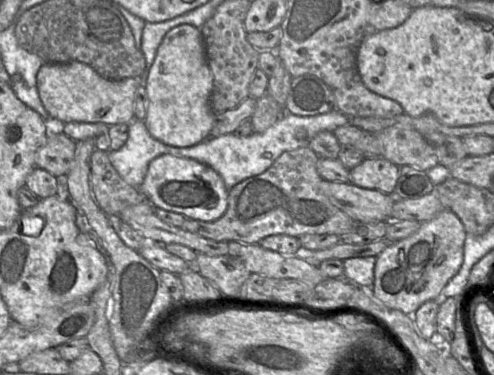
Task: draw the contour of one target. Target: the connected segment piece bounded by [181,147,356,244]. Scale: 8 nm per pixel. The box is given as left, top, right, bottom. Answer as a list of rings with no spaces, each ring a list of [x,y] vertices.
[[[309,147],[282,153],[265,172],[249,177],[229,190],[227,210],[221,218],[212,222],[186,219],[181,228],[215,241],[238,241],[246,244],[258,244],[263,238],[276,234],[297,238],[303,234],[335,234],[345,237],[356,222],[321,192],[322,178],[317,172],[319,158]]]

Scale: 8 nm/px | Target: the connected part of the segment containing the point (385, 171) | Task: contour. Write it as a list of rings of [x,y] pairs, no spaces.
[[[383,157],[365,158],[350,170],[350,183],[393,195],[400,167]]]

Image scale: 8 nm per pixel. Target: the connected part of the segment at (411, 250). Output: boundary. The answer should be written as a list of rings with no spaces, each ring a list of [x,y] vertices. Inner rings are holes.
[[[443,209],[436,217],[421,223],[419,229],[405,239],[389,244],[377,257],[374,266],[372,292],[386,306],[407,315],[415,311],[426,301],[440,300],[441,292],[448,282],[458,273],[464,260],[464,242],[467,232],[451,210]]]

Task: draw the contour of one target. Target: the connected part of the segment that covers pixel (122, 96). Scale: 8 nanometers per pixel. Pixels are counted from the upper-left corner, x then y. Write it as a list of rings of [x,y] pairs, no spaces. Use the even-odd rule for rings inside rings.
[[[82,62],[45,63],[37,74],[37,89],[50,117],[60,123],[129,124],[135,119],[134,97],[139,79],[110,80]]]

